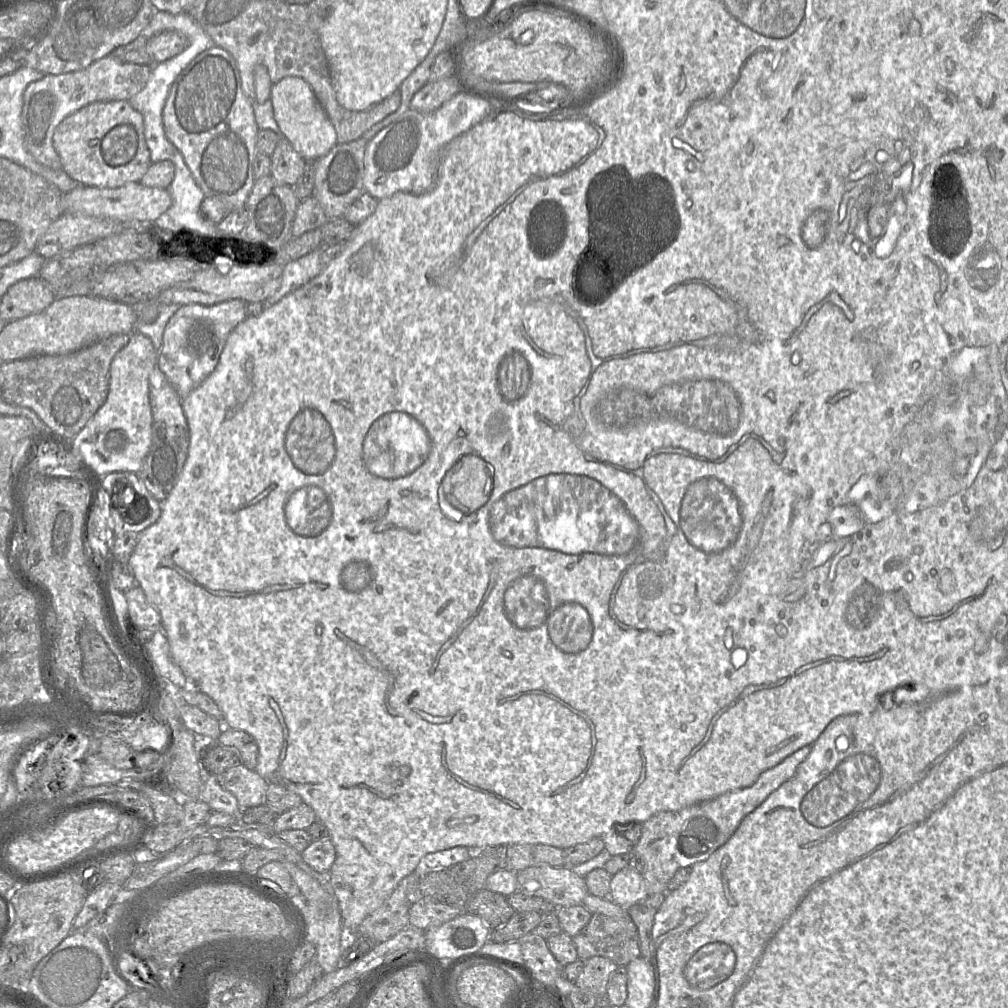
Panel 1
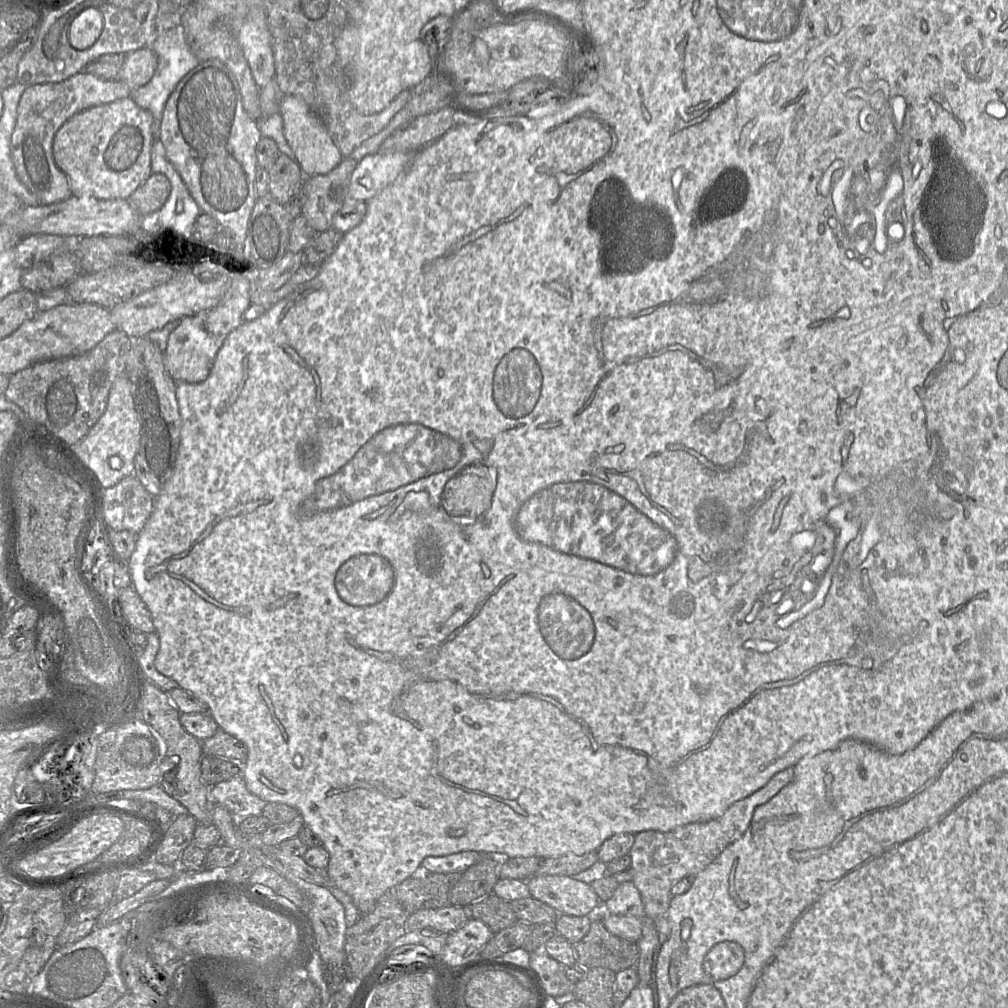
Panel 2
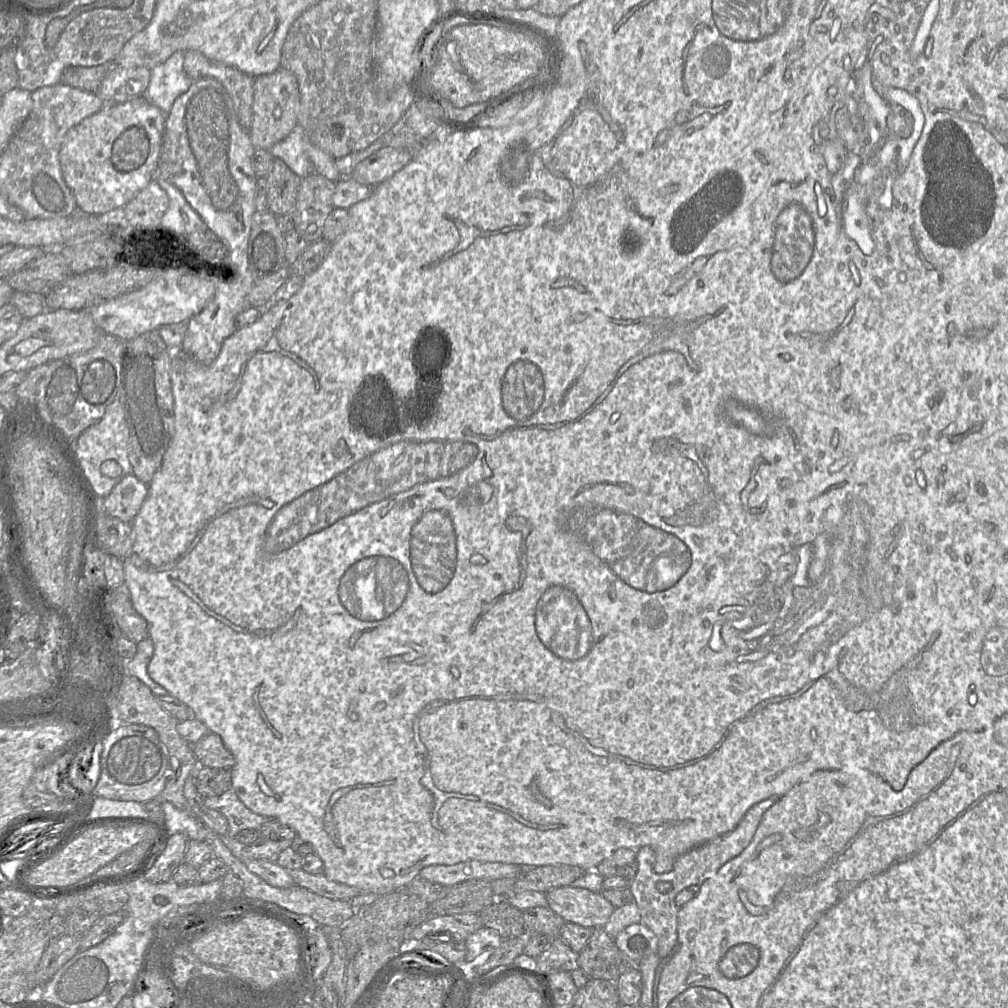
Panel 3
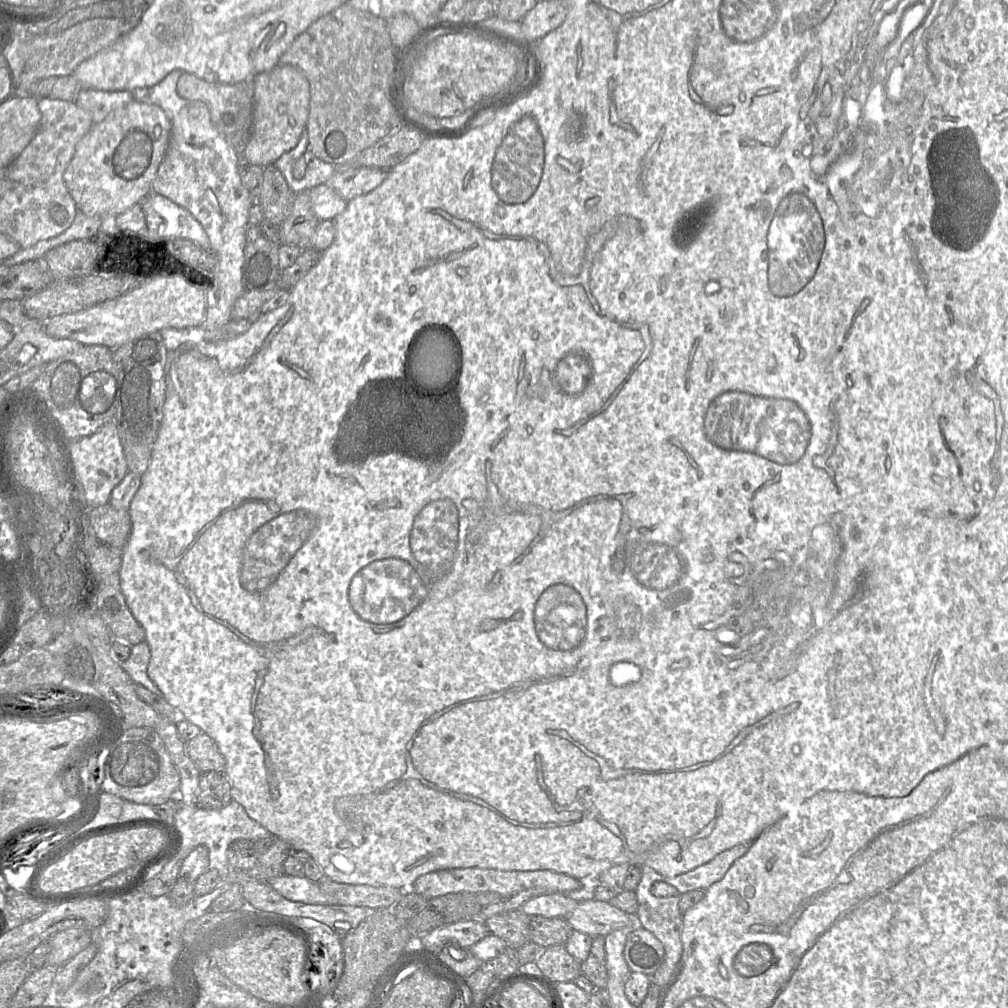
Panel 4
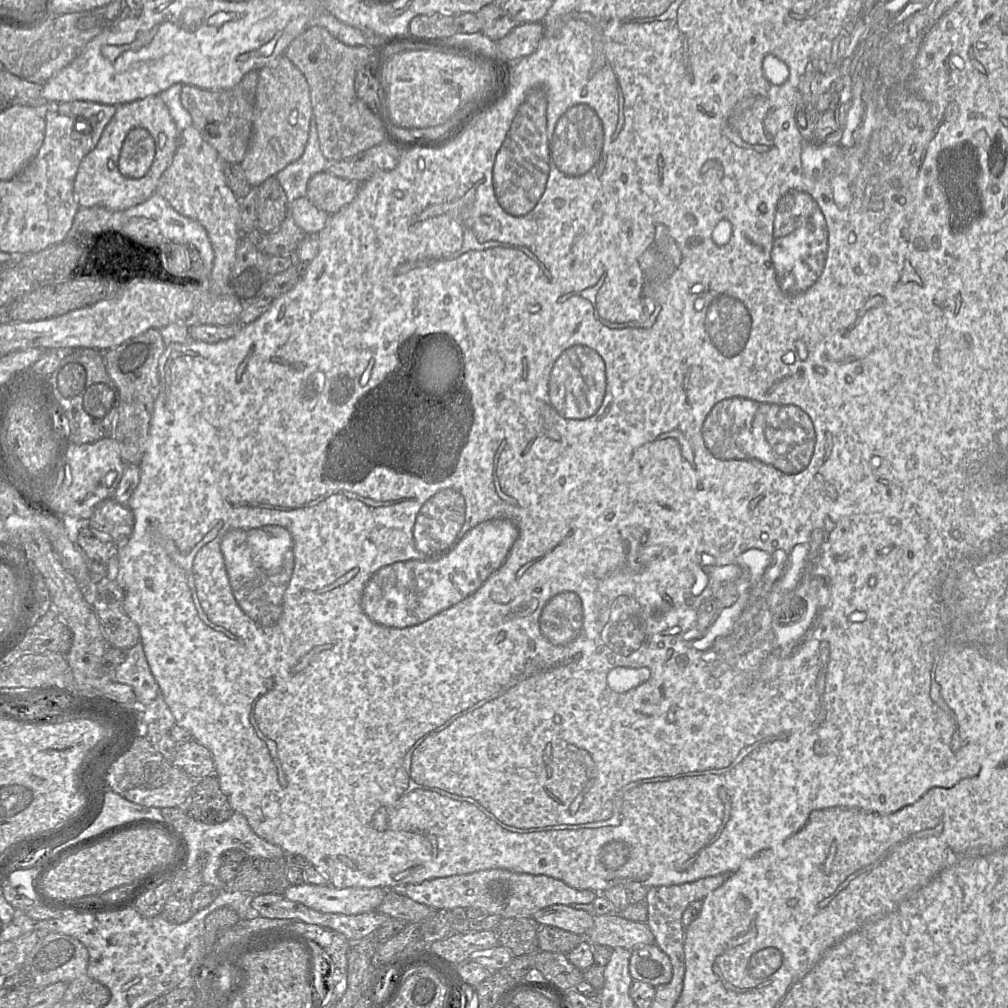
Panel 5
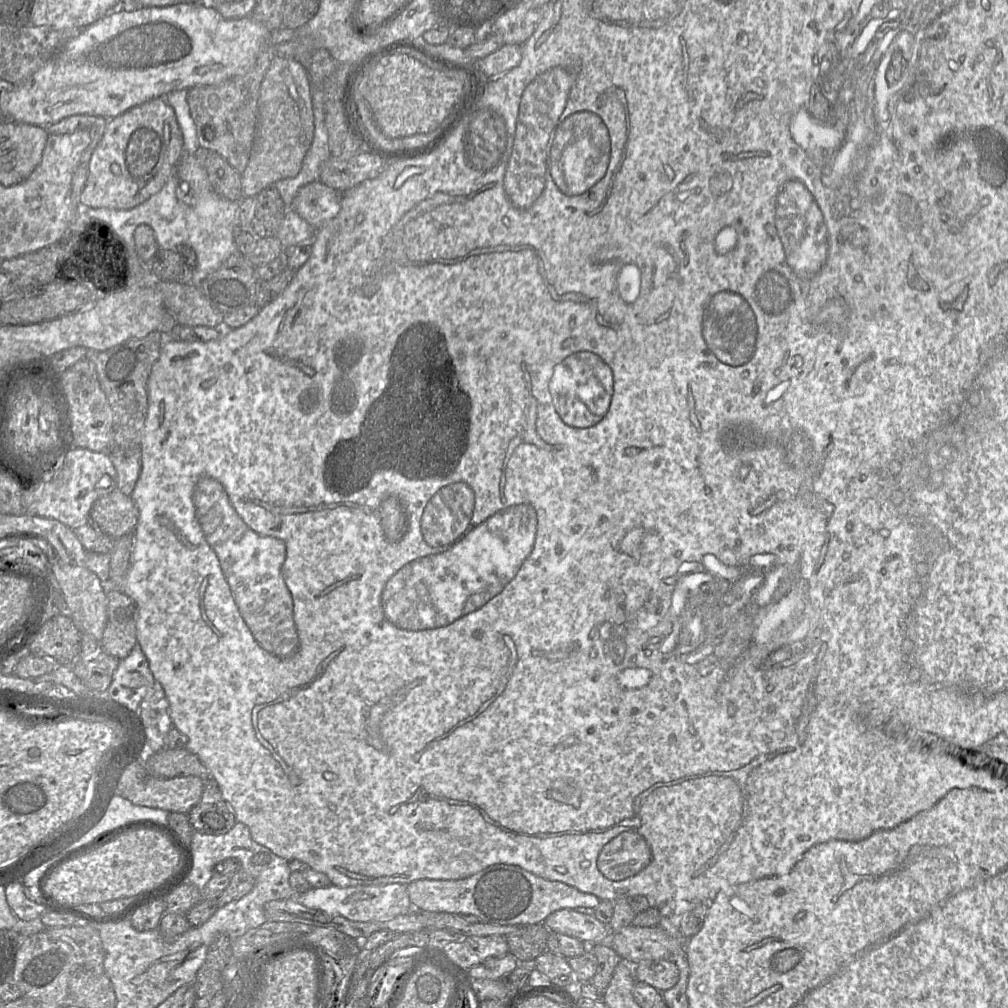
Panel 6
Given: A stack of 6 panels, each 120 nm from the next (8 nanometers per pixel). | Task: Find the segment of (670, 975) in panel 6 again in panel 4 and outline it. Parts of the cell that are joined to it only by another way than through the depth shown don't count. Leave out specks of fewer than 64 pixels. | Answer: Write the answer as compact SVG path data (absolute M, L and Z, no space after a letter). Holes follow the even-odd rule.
M640 927L629 933L623 956L631 972L651 977L663 963L664 947L654 934Z

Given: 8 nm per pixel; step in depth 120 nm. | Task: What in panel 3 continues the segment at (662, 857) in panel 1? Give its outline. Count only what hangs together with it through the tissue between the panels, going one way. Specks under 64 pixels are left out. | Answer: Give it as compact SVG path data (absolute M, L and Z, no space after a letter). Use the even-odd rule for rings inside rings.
M770 797L755 804L747 811L734 830L679 856L675 860L673 868L668 872L657 873L654 870L656 853L652 847L643 846L636 850L637 873L628 888L639 908L641 923L652 930L658 939L657 954L661 960L669 957L677 946L679 907L675 903L676 895L687 887L699 886L713 876L727 861L739 855L752 840L764 813L778 799L778 797Z

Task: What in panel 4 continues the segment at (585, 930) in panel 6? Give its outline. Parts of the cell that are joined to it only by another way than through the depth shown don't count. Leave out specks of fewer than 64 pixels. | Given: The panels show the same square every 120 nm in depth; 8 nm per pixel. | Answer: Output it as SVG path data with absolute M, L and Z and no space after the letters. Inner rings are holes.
M551 893L530 897L520 906L520 909L528 916L567 919L577 904L578 902L568 897L566 893Z

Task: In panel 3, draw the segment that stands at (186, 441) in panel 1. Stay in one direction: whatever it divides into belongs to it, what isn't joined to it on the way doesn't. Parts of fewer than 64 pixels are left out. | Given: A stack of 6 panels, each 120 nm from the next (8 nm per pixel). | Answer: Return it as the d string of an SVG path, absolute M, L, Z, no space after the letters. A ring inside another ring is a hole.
M158 331L126 342L120 396L130 432L129 461L132 474L148 485L159 470L174 435L174 397L171 384L171 351Z

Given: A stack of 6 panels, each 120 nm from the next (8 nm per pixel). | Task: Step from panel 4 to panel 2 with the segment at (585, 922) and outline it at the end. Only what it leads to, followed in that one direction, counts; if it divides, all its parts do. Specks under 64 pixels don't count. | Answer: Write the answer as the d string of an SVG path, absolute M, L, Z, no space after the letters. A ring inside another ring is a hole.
M534 875L527 880L532 898L538 899L559 914L596 916L600 900L590 884L565 875Z

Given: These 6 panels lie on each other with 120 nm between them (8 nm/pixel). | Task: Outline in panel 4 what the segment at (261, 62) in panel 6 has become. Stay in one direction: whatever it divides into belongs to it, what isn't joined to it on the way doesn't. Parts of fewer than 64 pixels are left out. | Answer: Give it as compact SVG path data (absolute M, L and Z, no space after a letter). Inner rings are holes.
M182 72L177 83L177 93L188 101L206 103L210 110L212 122L217 130L225 138L229 146L243 158L252 131L254 93L252 81L236 84L211 83L194 74Z

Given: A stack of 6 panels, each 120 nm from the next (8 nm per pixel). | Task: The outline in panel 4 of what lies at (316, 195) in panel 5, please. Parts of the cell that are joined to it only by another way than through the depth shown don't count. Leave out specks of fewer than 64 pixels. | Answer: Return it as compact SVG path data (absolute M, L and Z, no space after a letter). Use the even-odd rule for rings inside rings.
M371 167L349 168L335 172L327 184L348 202L376 189L387 177L388 170Z

